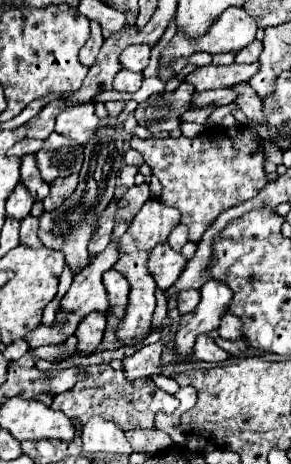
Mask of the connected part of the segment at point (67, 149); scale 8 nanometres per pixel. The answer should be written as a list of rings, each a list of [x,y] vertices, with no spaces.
[[[51,133],[43,149],[37,153],[39,173],[47,183],[51,183],[57,177],[77,173],[81,169],[81,163],[83,163],[83,145],[57,133]]]

